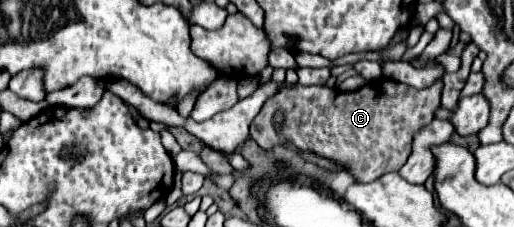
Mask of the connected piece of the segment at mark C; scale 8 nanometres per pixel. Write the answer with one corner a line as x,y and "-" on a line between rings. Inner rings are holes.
380,78
360,88
358,92
338,92
328,86
284,88
272,96
254,118
250,136
264,150
278,144
294,144
304,152
314,152
322,158
340,164
356,182
374,182
386,172
398,172
408,156
414,134
434,120
434,110
440,108
440,80
424,90
414,90
402,82
-
282,112
282,128
276,130
274,114

